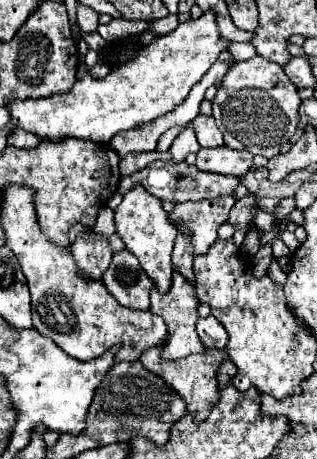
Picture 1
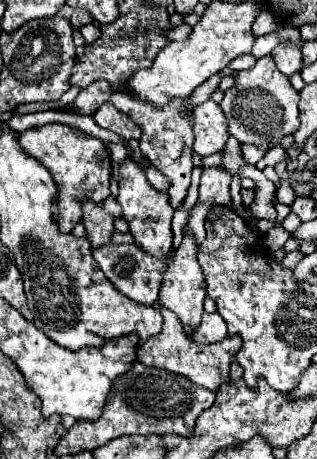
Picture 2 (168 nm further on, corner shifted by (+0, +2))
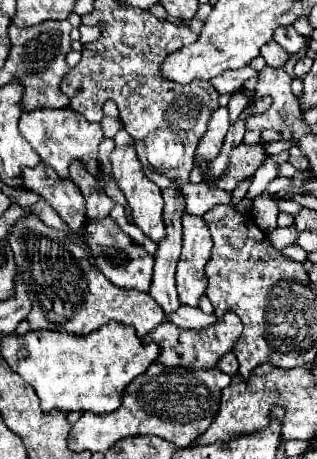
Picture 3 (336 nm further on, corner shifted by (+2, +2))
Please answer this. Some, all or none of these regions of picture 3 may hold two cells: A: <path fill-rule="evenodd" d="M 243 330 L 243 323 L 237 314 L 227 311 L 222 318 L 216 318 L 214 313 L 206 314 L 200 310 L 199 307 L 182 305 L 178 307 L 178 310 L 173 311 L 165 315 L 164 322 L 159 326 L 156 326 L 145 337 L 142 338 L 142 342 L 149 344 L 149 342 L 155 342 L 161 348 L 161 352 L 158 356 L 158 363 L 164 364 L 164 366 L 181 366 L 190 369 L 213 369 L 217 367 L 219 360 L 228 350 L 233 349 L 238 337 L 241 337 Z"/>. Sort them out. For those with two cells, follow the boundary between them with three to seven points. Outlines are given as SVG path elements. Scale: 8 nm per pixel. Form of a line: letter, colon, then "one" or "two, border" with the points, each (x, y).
A: two, border (217, 319), (215, 323), (198, 329), (181, 328), (172, 322), (164, 321)

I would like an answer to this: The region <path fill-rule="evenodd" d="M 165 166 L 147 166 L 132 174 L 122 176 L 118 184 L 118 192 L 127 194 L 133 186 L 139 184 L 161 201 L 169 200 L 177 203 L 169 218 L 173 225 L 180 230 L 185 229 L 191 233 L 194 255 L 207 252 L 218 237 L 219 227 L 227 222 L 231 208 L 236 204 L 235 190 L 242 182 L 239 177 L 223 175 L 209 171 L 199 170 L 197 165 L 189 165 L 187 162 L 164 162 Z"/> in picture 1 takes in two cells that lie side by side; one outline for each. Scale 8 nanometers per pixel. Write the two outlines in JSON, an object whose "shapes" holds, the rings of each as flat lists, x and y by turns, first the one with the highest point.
{"shapes":[[[174,161,164,162,165,166,147,166,132,174,133,176,122,176,118,184,118,192,121,195,127,194,133,186,139,184,161,201,169,200,175,203,196,202,200,200,214,200,220,196,236,196,235,190,242,182,239,177,231,175,223,175,209,171,199,170,197,165,189,165,187,162,174,163]],[[232,196,214,200,177,203,169,218,180,230,191,233,194,255,207,252,218,237,219,227,227,222,231,208,236,204]]]}

